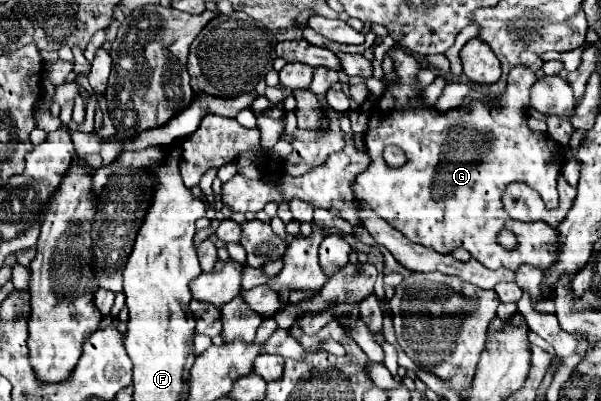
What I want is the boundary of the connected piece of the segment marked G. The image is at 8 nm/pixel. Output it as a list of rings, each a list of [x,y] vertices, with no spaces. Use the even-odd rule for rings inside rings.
[[[397,45],[389,49],[387,55],[393,59],[397,77],[387,85],[385,93],[379,97],[377,107],[369,117],[369,127],[365,131],[365,147],[371,163],[351,183],[355,199],[359,199],[359,203],[363,205],[369,205],[381,219],[401,231],[409,241],[435,249],[439,253],[449,253],[457,247],[463,247],[471,253],[473,259],[477,259],[489,269],[505,267],[517,271],[521,265],[533,265],[537,269],[551,267],[559,255],[557,229],[547,223],[519,223],[509,217],[501,201],[505,187],[513,181],[521,181],[541,195],[547,209],[557,207],[557,177],[563,163],[555,159],[565,159],[565,151],[549,135],[535,133],[527,127],[529,91],[537,81],[537,75],[529,67],[513,67],[509,71],[505,91],[495,97],[499,107],[487,107],[483,101],[471,101],[471,107],[455,107],[439,113],[423,101],[421,89],[417,87],[417,73],[421,71],[419,61]],[[389,143],[401,147],[407,155],[407,163],[399,169],[389,167],[381,157],[385,145]],[[501,229],[511,229],[515,233],[517,247],[513,251],[499,245],[497,235],[501,233]]]

